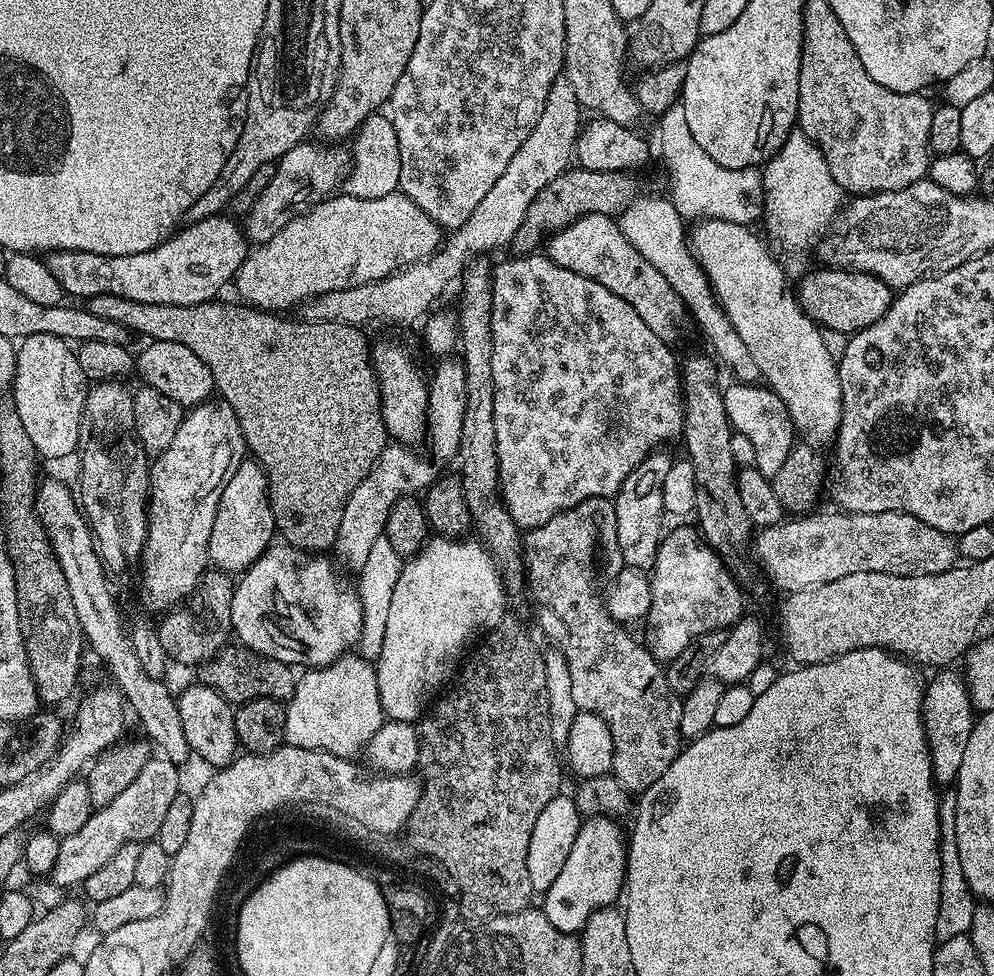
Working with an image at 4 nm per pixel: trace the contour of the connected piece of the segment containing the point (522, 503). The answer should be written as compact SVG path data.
M520 254L517 260L504 260L492 269L493 292L493 390L494 431L497 438L498 470L500 471L500 495L504 508L521 530L537 528L556 514L562 514L586 498L599 496L615 497L622 482L639 466L650 453L657 451L667 440L672 440L684 431L684 398L680 383L681 365L669 345L638 315L638 310L610 294L602 282L586 278L566 266L558 266L544 254Z

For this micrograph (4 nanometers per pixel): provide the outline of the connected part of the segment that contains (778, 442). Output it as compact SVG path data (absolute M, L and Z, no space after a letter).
M732 382L729 388L727 385L723 393L726 414L729 423L732 424L733 433L745 435L750 440L756 455L755 463L760 466L781 464L794 446L798 430L793 426L790 414L780 400L780 395L767 386L744 385L739 382Z

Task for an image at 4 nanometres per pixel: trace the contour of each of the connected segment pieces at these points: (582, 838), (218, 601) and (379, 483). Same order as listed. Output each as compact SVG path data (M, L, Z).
M592 814L581 823L558 878L542 896L542 910L550 920L550 926L579 934L584 931L590 914L613 907L621 899L628 875L628 841L625 829L623 832L608 820L611 819Z
M219 570L205 571L204 577L200 579L200 585L188 597L186 603L169 611L161 619L165 619L158 624L162 647L173 665L199 666L205 664L213 656L217 656L229 643L233 635L232 615L230 614L233 587L234 580L229 573Z
M390 442L382 450L378 462L358 482L354 494L346 502L346 510L342 510L342 523L338 525L338 538L334 545L334 560L341 569L358 574L366 565L370 553L374 550L374 542L382 539L386 518L390 518L390 510L404 496L416 496L428 491L438 478L436 464L432 460L419 460L409 445Z

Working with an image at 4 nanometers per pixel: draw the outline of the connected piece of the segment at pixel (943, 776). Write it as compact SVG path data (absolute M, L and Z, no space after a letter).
M956 670L937 671L933 675L936 677L927 681L924 689L924 733L932 759L932 773L940 786L948 786L955 781L958 769L962 767L966 742L970 742L970 730L978 719L972 707L965 677L952 671Z

